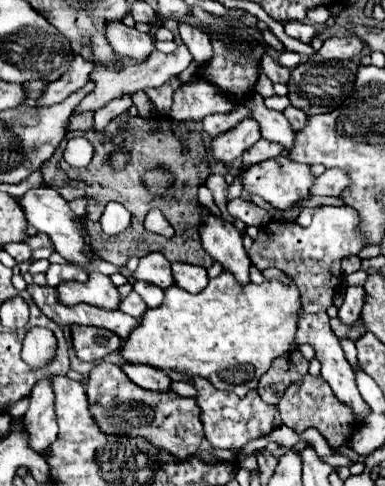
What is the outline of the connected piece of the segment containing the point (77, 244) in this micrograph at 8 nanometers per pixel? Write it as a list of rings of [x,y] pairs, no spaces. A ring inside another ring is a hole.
[[[40,186],[40,188],[32,188],[28,190],[24,196],[18,198],[18,204],[22,206],[22,210],[26,210],[26,220],[30,226],[34,226],[40,232],[46,232],[52,242],[54,242],[54,250],[60,252],[66,260],[76,262],[76,264],[86,264],[90,262],[90,258],[84,256],[84,248],[88,246],[84,232],[82,232],[82,224],[76,220],[74,212],[70,210],[68,202],[58,194],[58,190],[52,190],[48,186]]]

